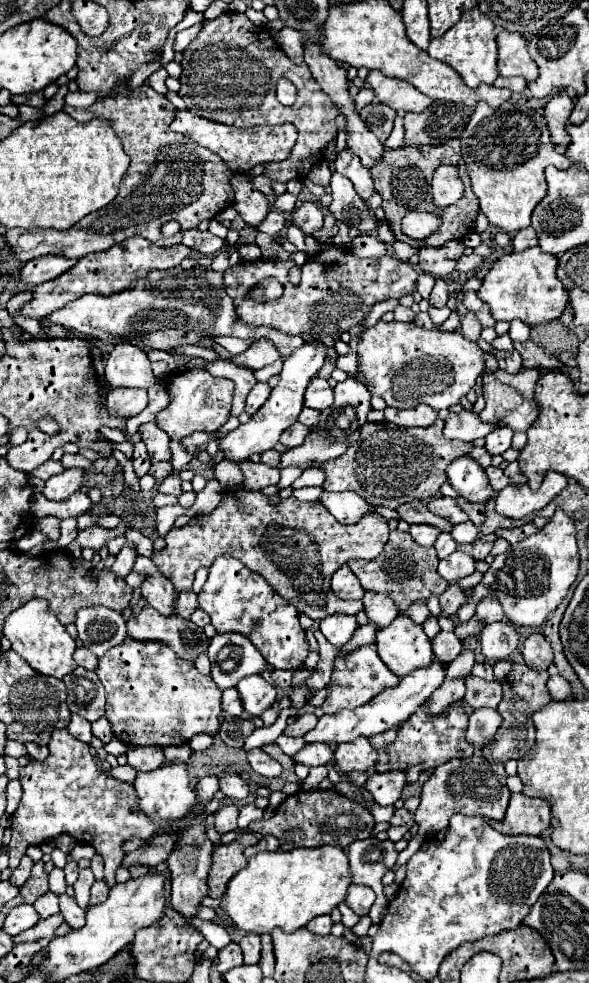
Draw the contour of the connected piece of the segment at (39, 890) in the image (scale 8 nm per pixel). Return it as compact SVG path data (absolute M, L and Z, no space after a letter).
M36 861L32 867L30 879L20 887L20 895L12 899L8 905L4 905L2 911L10 911L10 907L16 907L22 903L34 903L44 893L48 893L48 873L44 871L44 861Z

